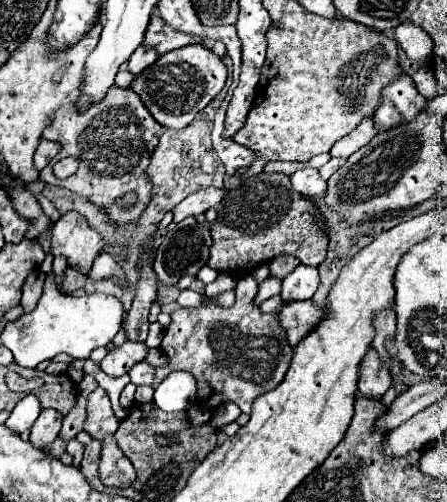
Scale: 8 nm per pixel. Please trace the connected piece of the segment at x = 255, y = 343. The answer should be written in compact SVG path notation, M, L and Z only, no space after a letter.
M247 276L245 280L241 278L237 282L235 304L229 308L205 302L199 308L175 310L171 314L173 322L161 342L167 364L155 368L155 382L151 386L157 388L157 384L169 376L169 372L185 370L195 376L197 400L205 408L213 410L221 404L235 402L241 412L249 414L257 396L281 384L293 356L287 334L283 328L279 328L279 316L275 312L263 314L259 306L255 306L253 300L257 290L259 284L253 280L253 276Z

